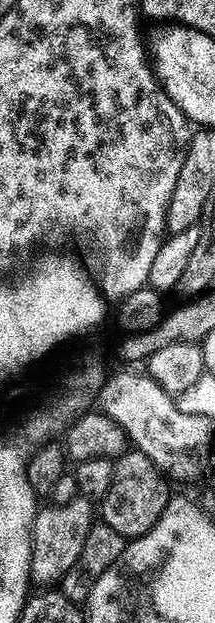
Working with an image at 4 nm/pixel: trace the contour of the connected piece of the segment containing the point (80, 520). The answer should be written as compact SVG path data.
M78 498L66 504L50 503L49 508L42 507L33 520L31 538L31 566L29 574L32 583L37 586L53 586L61 581L63 574L75 566L75 558L87 542L87 534L95 523L95 508L90 501Z

